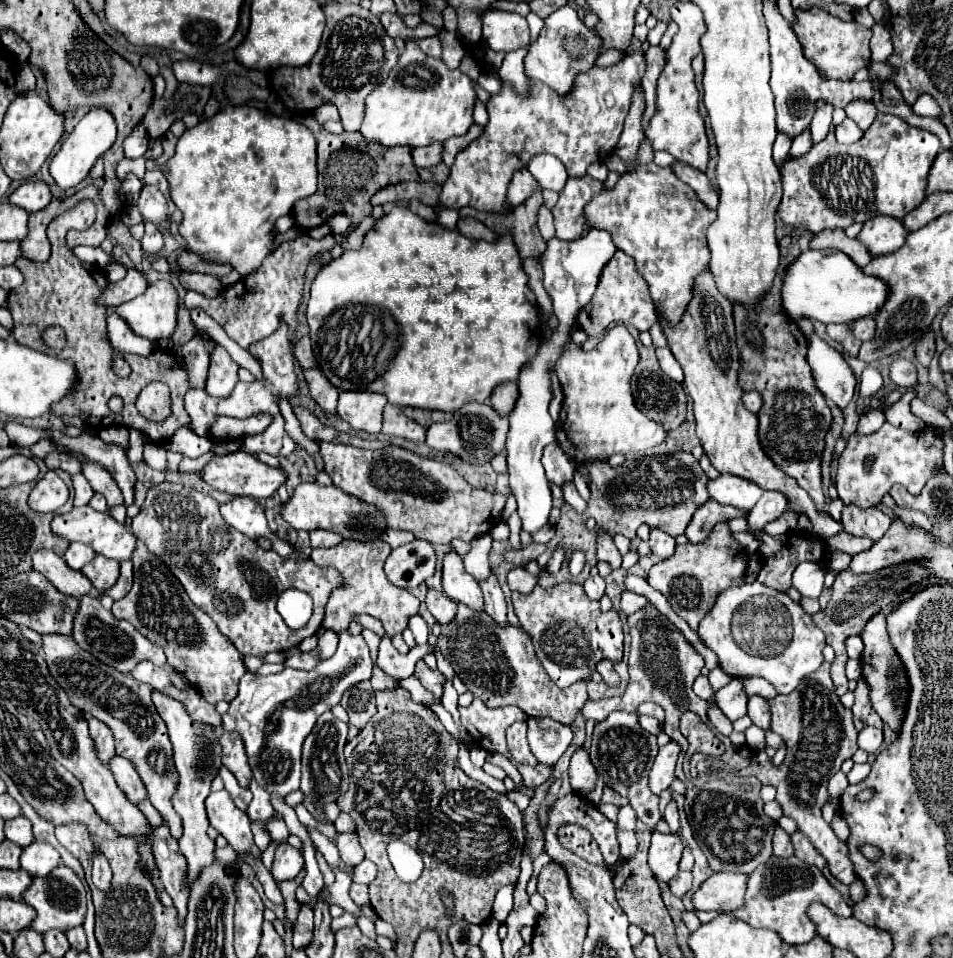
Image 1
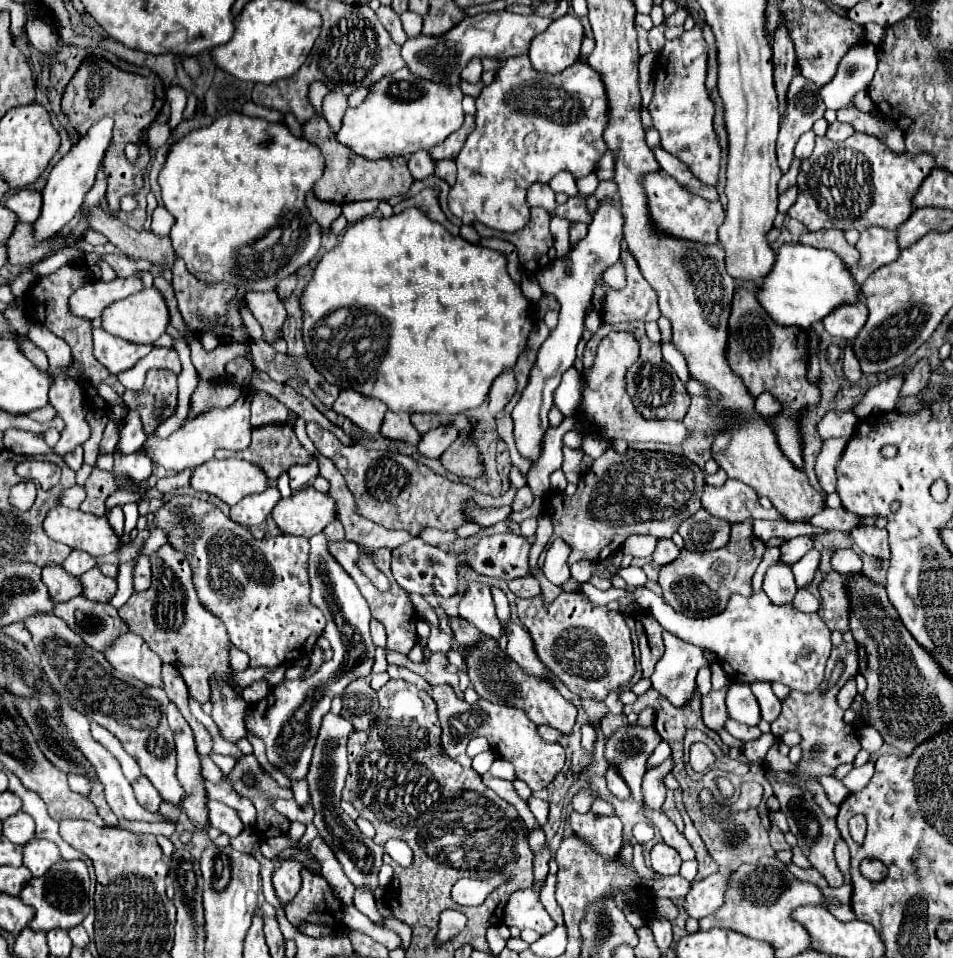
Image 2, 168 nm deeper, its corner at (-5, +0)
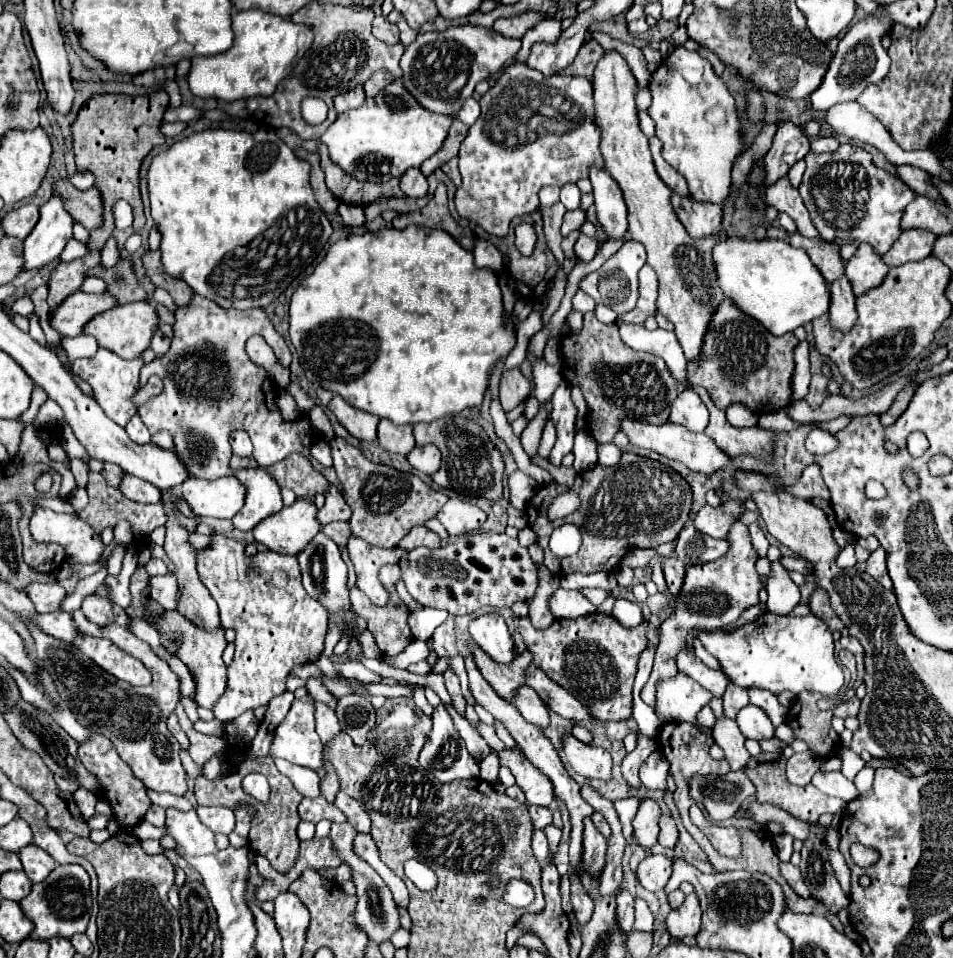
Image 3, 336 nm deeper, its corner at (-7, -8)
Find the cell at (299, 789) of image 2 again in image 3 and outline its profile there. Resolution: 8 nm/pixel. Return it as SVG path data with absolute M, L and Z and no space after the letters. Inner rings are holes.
M273 758L277 770L281 774L285 774L287 778L293 780L295 788L303 794L303 796L309 796L309 798L317 798L321 792L319 792L319 776L315 774L315 770L309 770L309 768L303 768L303 766L293 766L291 762L285 762L283 758Z

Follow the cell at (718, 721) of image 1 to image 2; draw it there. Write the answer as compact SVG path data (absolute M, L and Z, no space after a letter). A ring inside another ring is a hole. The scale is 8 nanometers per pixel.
M725 686L723 690L711 690L707 696L701 698L703 704L703 722L707 724L707 728L719 732L725 728L725 722L729 720L727 714L727 706L725 706L725 694L727 694Z

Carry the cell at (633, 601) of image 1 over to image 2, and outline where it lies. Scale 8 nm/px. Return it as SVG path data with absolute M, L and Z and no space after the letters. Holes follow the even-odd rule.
M645 586L635 590L627 588L625 596L645 612L653 614L671 634L711 650L731 682L781 682L799 692L813 692L823 682L825 662L831 652L829 628L817 614L805 614L793 604L773 604L763 590L751 594L751 598L733 594L723 612L699 620L675 612L663 602L663 596Z

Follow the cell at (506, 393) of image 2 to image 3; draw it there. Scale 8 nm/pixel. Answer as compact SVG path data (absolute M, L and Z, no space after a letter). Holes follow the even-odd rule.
M519 368L507 370L499 382L499 398L501 398L503 410L509 412L515 406L519 406L523 400L527 400L531 394L531 388L533 388L531 380Z

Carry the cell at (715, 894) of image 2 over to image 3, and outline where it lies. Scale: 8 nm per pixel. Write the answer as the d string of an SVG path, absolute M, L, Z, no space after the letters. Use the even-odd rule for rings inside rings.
M689 894L685 902L677 910L671 910L665 920L665 928L669 936L677 940L685 936L697 936L699 926L701 926L701 908L695 894Z

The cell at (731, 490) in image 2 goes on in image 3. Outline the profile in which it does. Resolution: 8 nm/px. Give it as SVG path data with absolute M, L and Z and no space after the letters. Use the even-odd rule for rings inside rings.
M729 500L725 506L719 506L719 508L711 508L705 504L695 514L693 526L695 530L711 538L725 538L727 530L733 526L733 522L739 518L743 510L745 510L743 502L737 502L737 500Z

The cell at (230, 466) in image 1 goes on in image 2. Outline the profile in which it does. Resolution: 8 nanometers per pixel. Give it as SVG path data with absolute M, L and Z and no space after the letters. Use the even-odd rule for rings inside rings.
M213 458L193 470L191 486L195 490L209 492L233 506L249 494L263 492L269 486L269 478L253 462L239 458Z

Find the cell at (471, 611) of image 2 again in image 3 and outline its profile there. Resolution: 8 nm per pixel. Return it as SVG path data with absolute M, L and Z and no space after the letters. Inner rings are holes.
M491 612L491 614L485 614L477 620L473 620L469 624L469 632L471 632L471 638L475 640L475 644L485 654L489 654L495 662L507 664L507 662L515 660L515 654L517 654L515 642L507 630L505 620L497 612Z

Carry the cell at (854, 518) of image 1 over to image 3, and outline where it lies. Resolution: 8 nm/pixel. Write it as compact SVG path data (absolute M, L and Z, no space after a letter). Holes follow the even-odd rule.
M877 548L877 550L869 556L869 560L867 560L867 572L869 572L883 588L887 588L887 590L893 592L893 582L891 582L889 574L887 574L885 550L883 550L883 548Z

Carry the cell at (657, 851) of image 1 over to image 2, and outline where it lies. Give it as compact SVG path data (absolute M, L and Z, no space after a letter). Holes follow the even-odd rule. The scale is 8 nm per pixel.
M657 842L651 848L651 866L659 874L679 874L681 862L683 860L679 858L679 852L675 852L675 848L667 846L665 842Z

